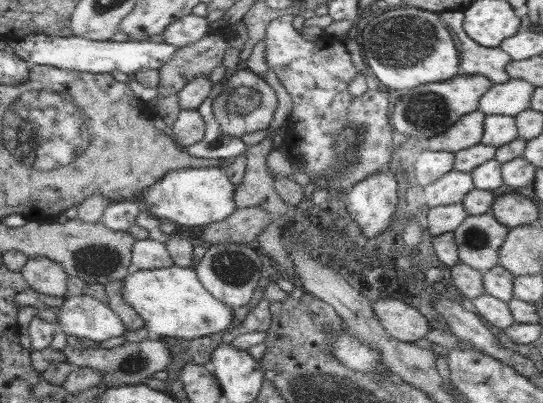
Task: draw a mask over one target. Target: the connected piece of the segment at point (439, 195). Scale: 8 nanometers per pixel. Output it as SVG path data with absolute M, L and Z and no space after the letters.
M452 170L436 179L432 185L424 186L421 197L429 208L462 204L464 197L472 189L475 189L475 186L470 173Z

